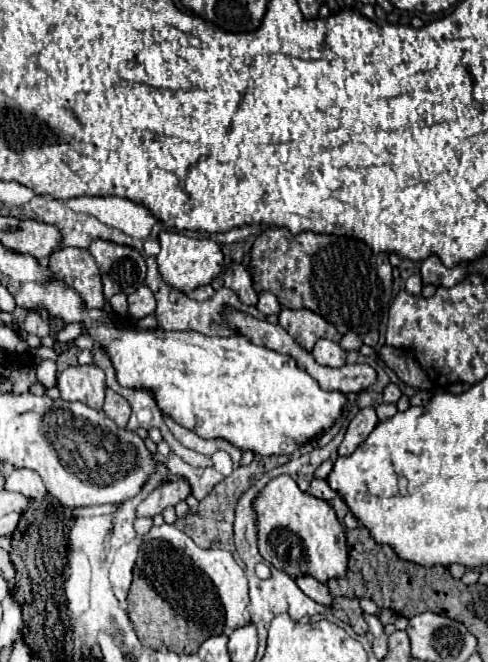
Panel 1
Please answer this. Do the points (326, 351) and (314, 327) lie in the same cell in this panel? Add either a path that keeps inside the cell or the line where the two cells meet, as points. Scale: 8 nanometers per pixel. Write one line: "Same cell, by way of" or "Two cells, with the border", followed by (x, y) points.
Two cells, with the border (310, 351), (317, 343), (317, 340), (321, 338), (339, 343)

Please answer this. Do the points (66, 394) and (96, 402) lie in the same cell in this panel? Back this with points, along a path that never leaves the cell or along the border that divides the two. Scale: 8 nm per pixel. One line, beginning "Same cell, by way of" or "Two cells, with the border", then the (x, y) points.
Same cell, by way of (89, 391)

